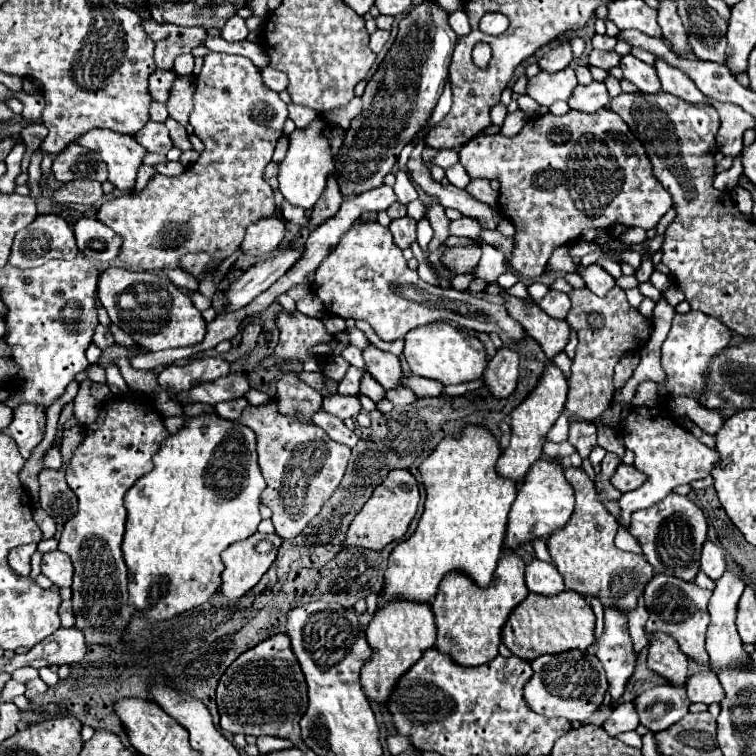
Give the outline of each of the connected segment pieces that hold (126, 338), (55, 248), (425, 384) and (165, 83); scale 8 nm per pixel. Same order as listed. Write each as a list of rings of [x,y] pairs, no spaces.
[[[111,323],[110,331],[115,339],[116,343],[120,343],[120,345],[124,345],[126,347],[134,347],[135,343],[126,332],[122,331],[116,324]]]
[[[50,213],[50,215],[38,215],[26,229],[22,229],[22,233],[14,237],[8,263],[18,269],[28,269],[28,267],[44,265],[50,259],[74,259],[76,253],[78,253],[78,247],[70,225],[60,215]]]
[[[408,373],[408,375],[402,375],[400,379],[400,385],[414,391],[414,395],[418,399],[426,399],[426,397],[440,397],[442,391],[444,391],[444,385],[440,381],[430,381],[430,379],[422,379],[414,373]]]
[[[156,69],[156,71],[150,75],[148,91],[150,91],[150,95],[152,95],[154,101],[160,101],[160,103],[166,101],[174,77],[176,77],[174,71],[160,71],[160,69]]]

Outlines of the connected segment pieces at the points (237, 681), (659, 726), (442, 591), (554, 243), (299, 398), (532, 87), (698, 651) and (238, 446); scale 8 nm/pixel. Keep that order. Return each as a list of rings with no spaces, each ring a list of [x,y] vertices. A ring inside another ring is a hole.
[[[278,633],[242,653],[220,677],[216,705],[224,731],[256,737],[274,735],[290,739],[294,747],[300,747],[300,719],[306,713],[308,695],[302,669],[290,649],[290,639],[284,633]]]
[[[658,685],[640,693],[634,699],[636,713],[640,717],[640,725],[658,733],[680,721],[688,713],[690,699],[684,689],[676,689],[672,685]]]
[[[506,549],[486,589],[474,585],[474,581],[470,581],[470,577],[462,571],[446,573],[432,601],[432,611],[438,627],[436,649],[440,649],[442,653],[450,653],[452,657],[456,657],[456,663],[466,667],[474,667],[494,659],[498,655],[502,625],[506,623],[510,611],[528,595],[524,583],[524,567],[526,565],[522,557],[514,549]]]
[[[570,109],[560,117],[546,113],[530,119],[516,137],[476,135],[460,147],[458,155],[470,179],[496,179],[500,183],[498,211],[502,211],[502,215],[516,227],[508,263],[526,279],[538,279],[550,259],[550,253],[560,245],[578,241],[586,229],[608,229],[612,223],[652,229],[672,207],[672,195],[654,177],[644,145],[632,135],[622,117],[610,109],[600,109],[596,113]]]
[[[288,371],[276,383],[274,397],[278,411],[288,417],[298,417],[300,421],[312,421],[314,413],[322,405],[322,395],[306,385],[296,371]]]
[[[566,67],[552,75],[546,71],[540,71],[536,77],[528,81],[526,95],[530,95],[538,105],[550,107],[554,101],[568,101],[576,85],[578,81],[572,67]]]
[[[654,575],[652,581],[646,585],[644,591],[644,601],[646,601],[646,609],[648,609],[648,623],[646,623],[646,633],[668,633],[670,637],[674,637],[680,645],[680,649],[696,659],[696,663],[700,665],[708,665],[708,657],[706,657],[706,649],[704,649],[704,635],[706,635],[706,627],[708,627],[708,599],[710,599],[710,591],[706,589],[698,589],[694,583],[690,581],[680,581],[678,577],[672,575]]]
[[[202,413],[166,437],[154,455],[154,469],[142,475],[126,493],[128,519],[122,553],[130,577],[130,603],[144,611],[148,619],[160,621],[192,610],[216,593],[222,573],[222,551],[250,537],[262,521],[258,507],[264,487],[266,483],[256,461],[256,435],[246,425],[222,419],[216,413]]]

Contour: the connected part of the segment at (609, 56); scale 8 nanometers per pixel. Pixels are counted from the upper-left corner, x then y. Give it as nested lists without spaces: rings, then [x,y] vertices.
[[[592,49],[590,57],[588,57],[590,65],[596,65],[596,67],[600,67],[604,71],[612,69],[614,65],[618,65],[618,61],[620,61],[620,55],[616,51],[598,51],[598,49]]]

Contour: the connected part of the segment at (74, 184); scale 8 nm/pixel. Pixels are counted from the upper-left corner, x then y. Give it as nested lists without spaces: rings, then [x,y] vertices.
[[[76,179],[65,183],[53,195],[58,203],[77,203],[80,205],[96,205],[104,199],[102,185],[94,179]]]

